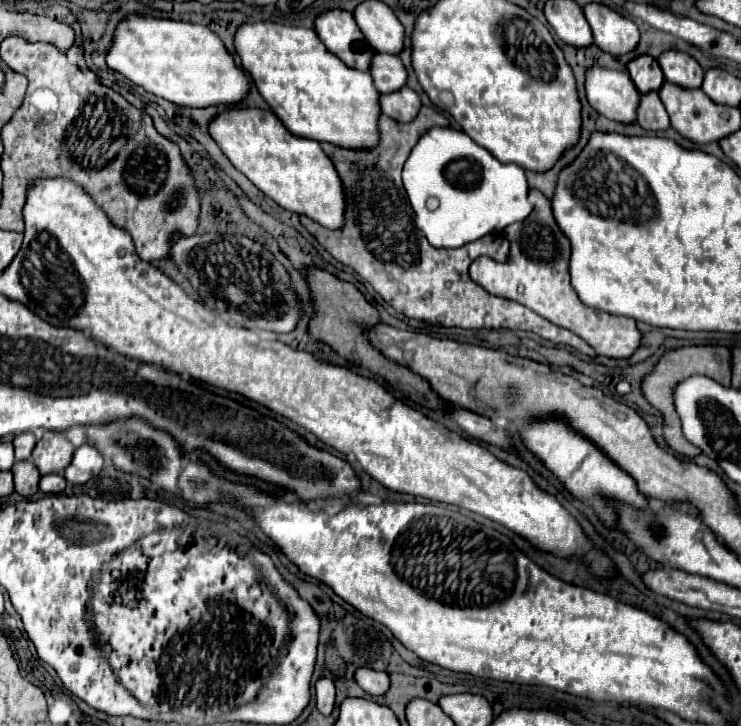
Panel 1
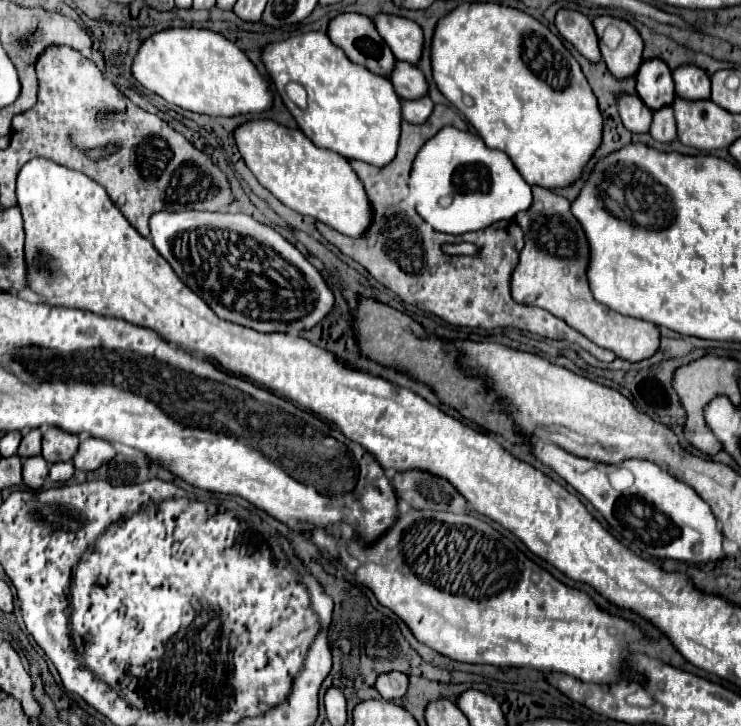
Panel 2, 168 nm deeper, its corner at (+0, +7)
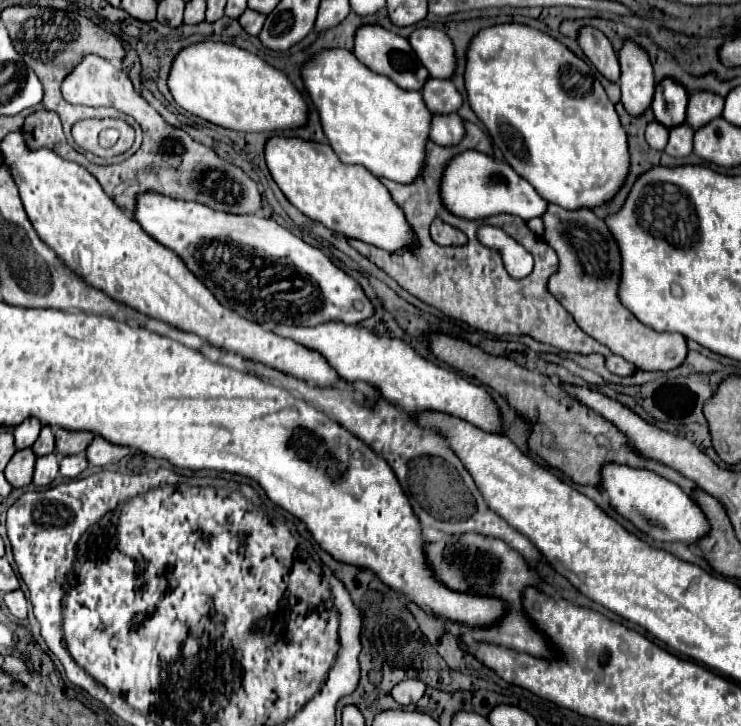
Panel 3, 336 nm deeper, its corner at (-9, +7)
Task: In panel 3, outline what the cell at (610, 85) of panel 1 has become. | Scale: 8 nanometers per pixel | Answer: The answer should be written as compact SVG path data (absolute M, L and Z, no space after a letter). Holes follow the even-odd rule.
M651 122L647 126L647 132L645 132L645 138L647 138L647 144L655 150L665 150L667 146L667 134L669 130L665 126L661 126L659 122Z

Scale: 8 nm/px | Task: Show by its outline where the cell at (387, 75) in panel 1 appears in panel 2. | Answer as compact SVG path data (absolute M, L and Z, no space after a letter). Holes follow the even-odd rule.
M398 60L390 74L390 82L394 86L394 92L404 100L414 100L414 98L426 96L426 92L428 92L424 74L410 62Z

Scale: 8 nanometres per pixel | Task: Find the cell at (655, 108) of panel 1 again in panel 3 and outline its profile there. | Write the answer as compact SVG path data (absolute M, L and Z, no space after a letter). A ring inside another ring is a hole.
M681 124L677 128L669 130L669 144L665 152L675 158L683 158L691 154L691 142L693 142L693 132L687 124Z

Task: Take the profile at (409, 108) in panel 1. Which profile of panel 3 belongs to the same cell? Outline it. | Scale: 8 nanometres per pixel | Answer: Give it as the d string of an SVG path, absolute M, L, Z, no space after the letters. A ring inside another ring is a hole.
M459 114L449 116L433 116L431 122L431 140L439 146L455 146L463 140L465 126Z

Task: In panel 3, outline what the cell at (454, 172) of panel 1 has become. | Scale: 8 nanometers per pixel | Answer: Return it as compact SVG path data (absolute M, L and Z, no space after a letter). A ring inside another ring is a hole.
M467 150L449 162L441 180L441 198L447 210L467 220L487 218L503 212L531 220L541 218L547 210L547 202L511 166L477 150Z

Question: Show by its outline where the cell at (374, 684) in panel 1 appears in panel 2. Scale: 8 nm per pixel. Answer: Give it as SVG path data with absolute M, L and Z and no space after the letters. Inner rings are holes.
M384 672L376 678L376 690L384 700L402 698L408 690L408 676L404 672Z

